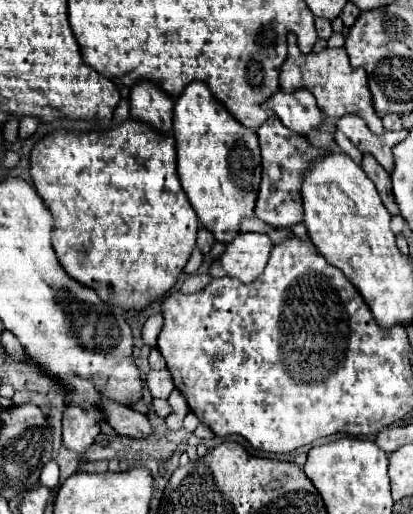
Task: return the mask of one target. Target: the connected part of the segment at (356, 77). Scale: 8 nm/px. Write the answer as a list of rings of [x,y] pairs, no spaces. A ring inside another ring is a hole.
[[[293,33],[287,35],[287,45],[289,45],[289,55],[287,55],[287,59],[285,59],[283,67],[281,67],[281,73],[279,73],[279,85],[281,85],[283,91],[291,93],[291,91],[295,91],[299,87],[309,89],[315,95],[319,109],[327,117],[339,119],[339,117],[343,117],[347,113],[355,113],[367,123],[367,127],[375,135],[383,133],[381,119],[375,115],[375,109],[373,109],[373,103],[371,103],[371,93],[369,93],[369,87],[367,87],[365,69],[361,69],[361,67],[353,69],[343,47],[337,47],[337,49],[325,47],[321,53],[311,51],[311,53],[305,55],[305,53],[299,51],[297,37]]]

